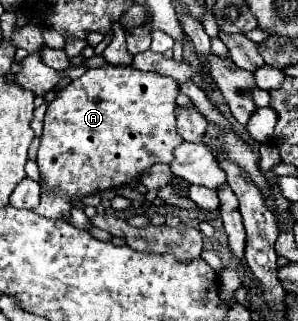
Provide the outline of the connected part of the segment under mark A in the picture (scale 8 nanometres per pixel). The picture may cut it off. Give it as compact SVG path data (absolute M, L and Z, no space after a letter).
M98 67L90 69L70 85L60 89L58 97L48 105L44 117L42 143L38 149L38 167L42 177L40 205L32 209L46 219L66 221L74 209L74 201L82 201L94 193L120 189L140 179L156 163L172 163L172 151L184 143L176 131L176 111L180 89L174 79L156 75L154 71L140 71L136 67Z

